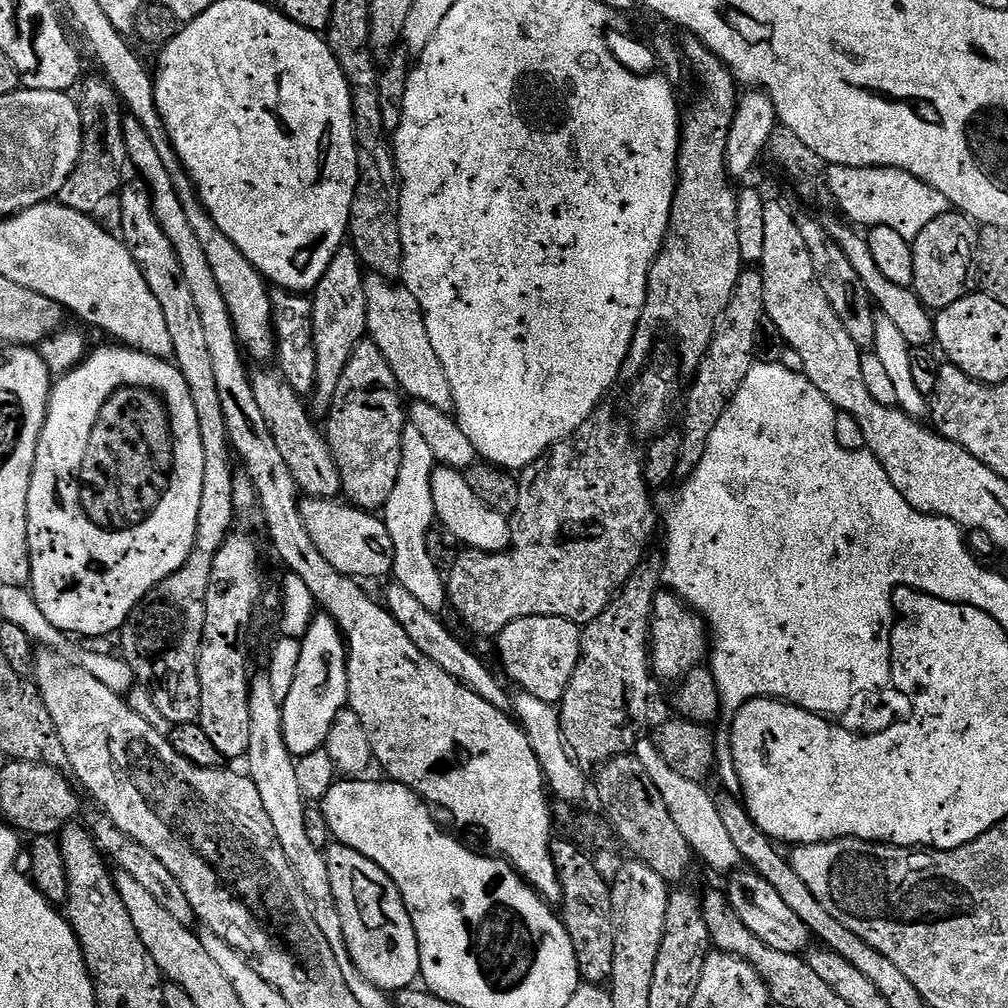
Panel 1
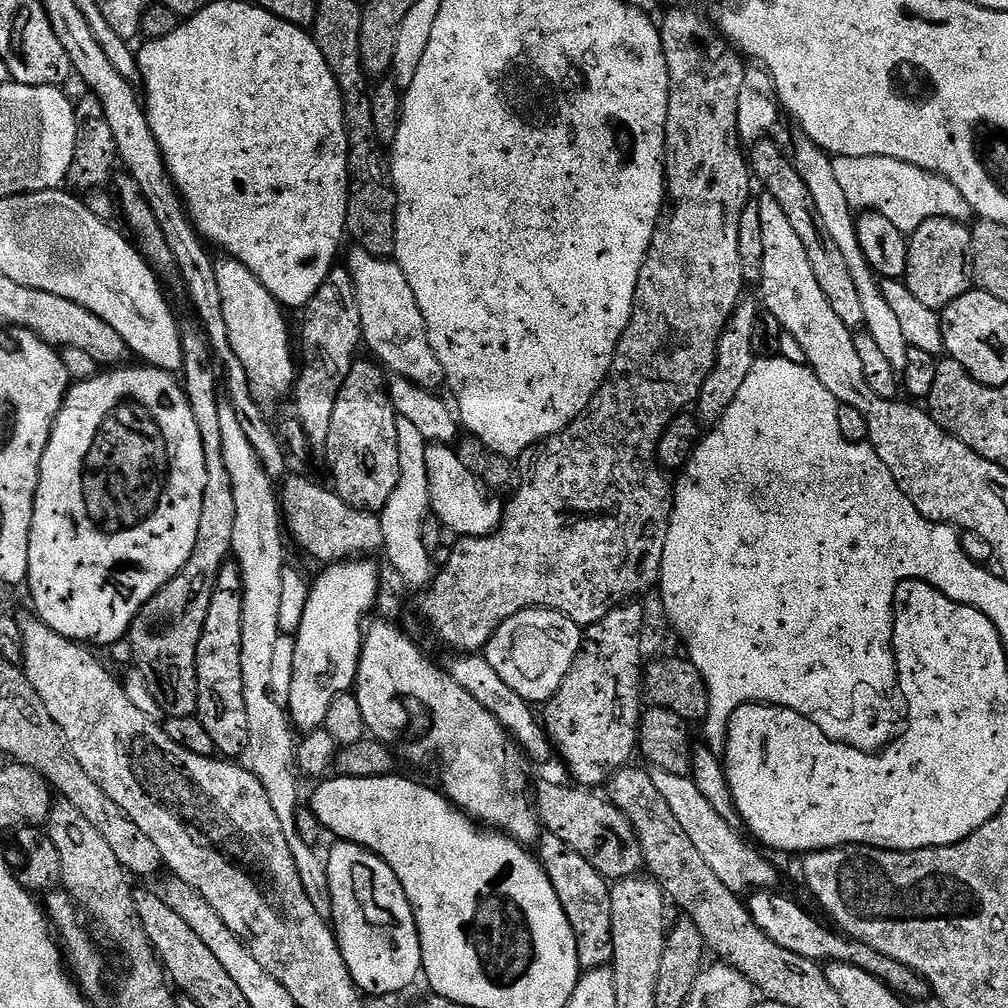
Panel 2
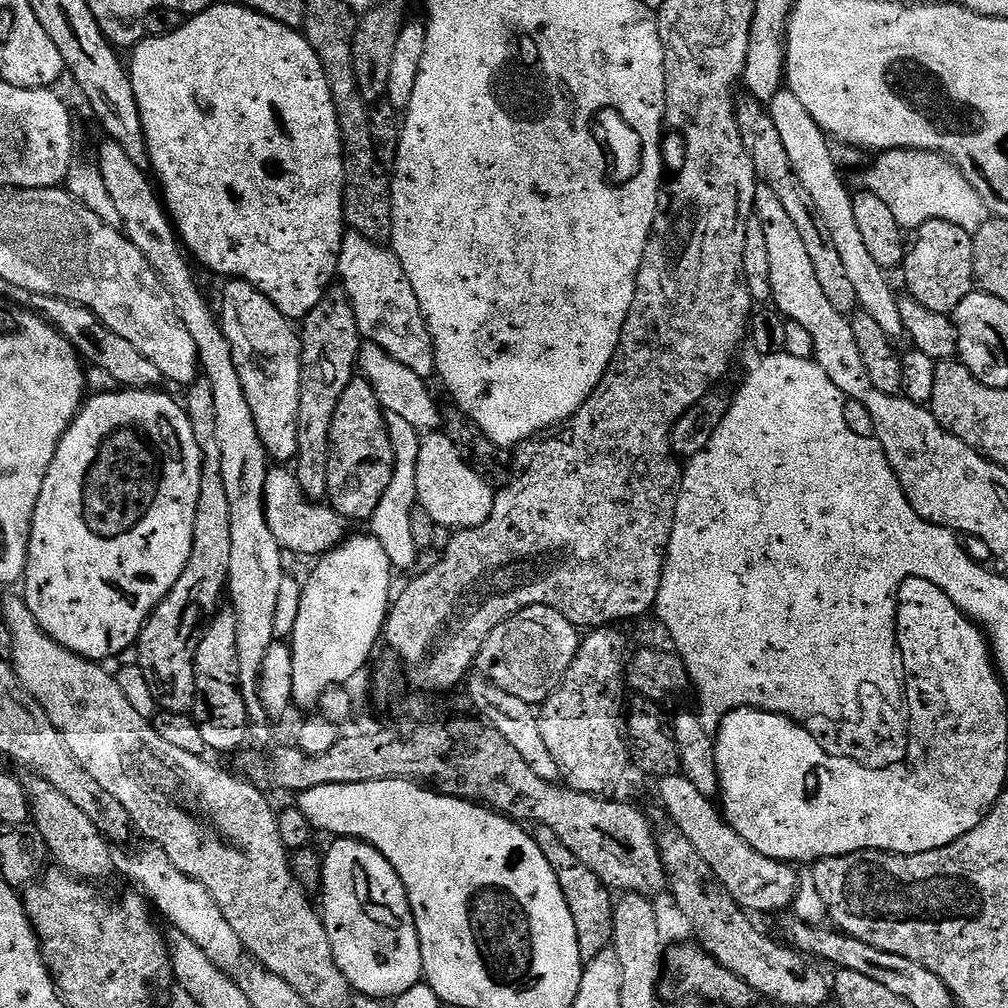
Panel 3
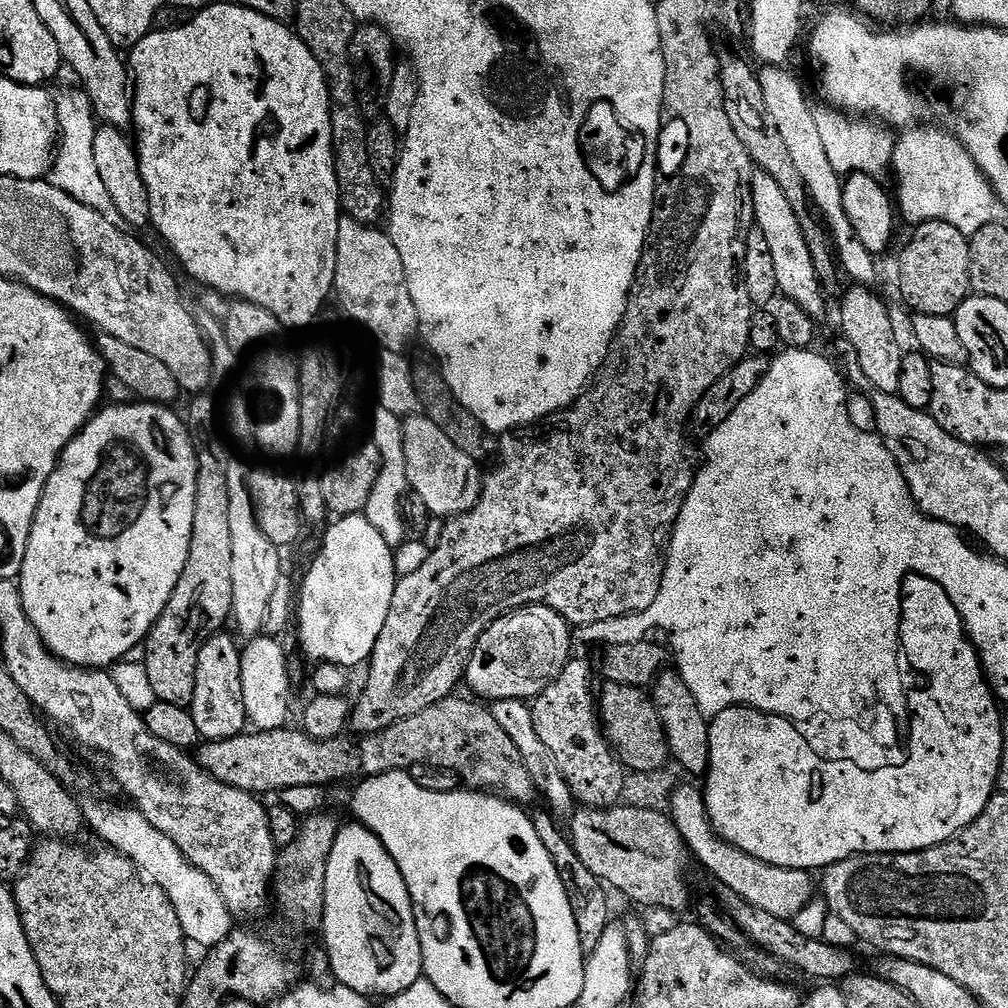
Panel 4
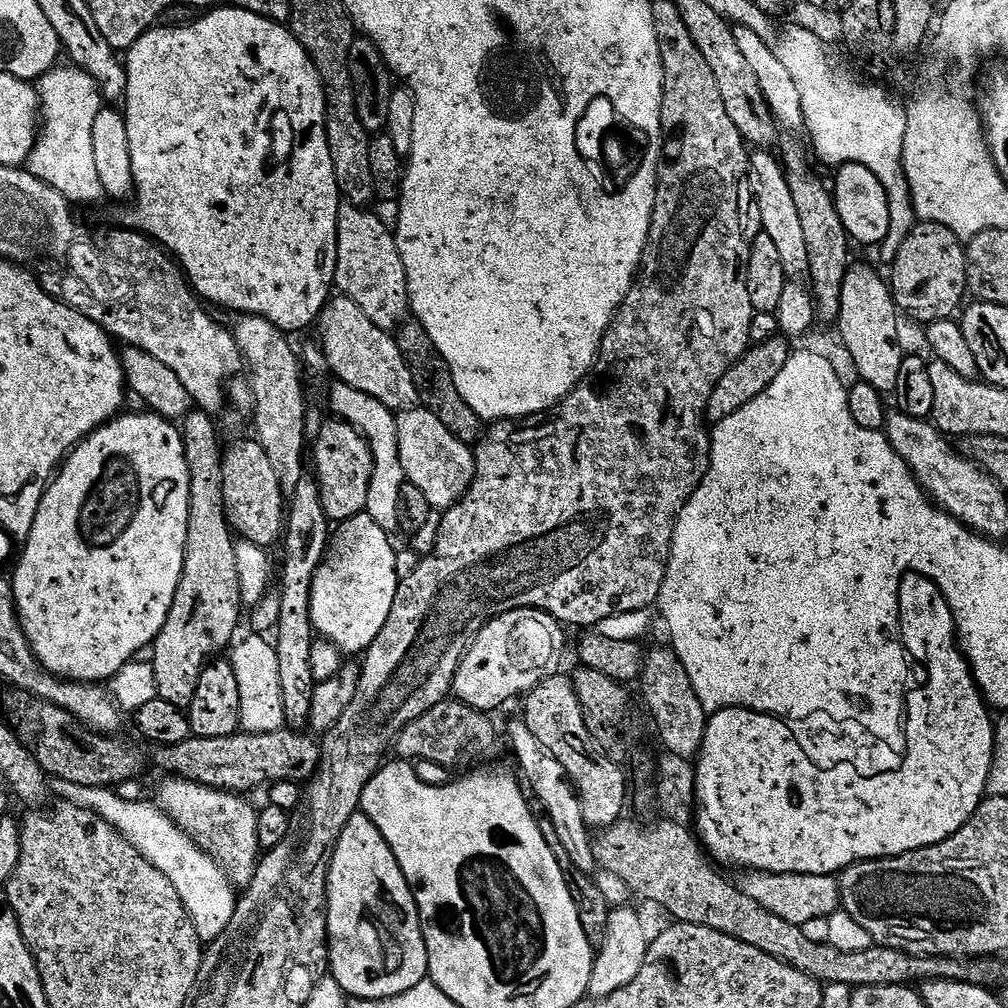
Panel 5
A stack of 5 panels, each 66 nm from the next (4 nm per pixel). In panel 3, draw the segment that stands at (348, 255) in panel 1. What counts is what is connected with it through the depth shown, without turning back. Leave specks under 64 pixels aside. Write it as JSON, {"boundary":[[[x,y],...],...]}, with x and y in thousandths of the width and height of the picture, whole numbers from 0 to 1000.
{"boundary":[[[330,284],[321,291],[319,300],[308,308],[296,325],[298,331],[298,350],[300,351],[300,379],[296,387],[296,446],[292,457],[292,467],[296,474],[296,482],[304,490],[306,496],[320,497],[325,491],[327,478],[327,419],[331,419],[331,407],[335,407],[335,399],[339,391],[343,391],[343,383],[355,369],[355,350],[359,334],[355,327],[355,319],[351,315],[351,304],[347,304],[347,296],[340,284]]]}

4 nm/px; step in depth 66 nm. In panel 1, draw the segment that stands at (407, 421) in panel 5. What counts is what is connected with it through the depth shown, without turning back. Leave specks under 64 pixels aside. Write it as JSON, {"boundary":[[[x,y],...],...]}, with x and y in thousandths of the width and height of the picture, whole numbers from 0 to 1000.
{"boundary":[[[439,462],[432,464],[429,468],[429,493],[436,523],[439,527],[449,529],[461,545],[473,544],[479,548],[498,548],[508,539],[505,513],[482,502],[478,494],[474,494],[474,490],[466,486],[466,478],[462,478],[457,465]]]}

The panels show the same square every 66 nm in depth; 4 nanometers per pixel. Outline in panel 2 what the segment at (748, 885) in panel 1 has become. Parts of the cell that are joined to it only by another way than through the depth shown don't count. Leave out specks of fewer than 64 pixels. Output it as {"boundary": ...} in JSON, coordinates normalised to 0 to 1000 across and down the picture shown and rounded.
{"boundary":[[[751,883],[741,890],[740,898],[743,907],[751,916],[752,923],[764,931],[764,935],[772,935],[776,942],[784,942],[787,946],[796,946],[796,950],[804,950],[811,954],[827,956],[846,956],[851,962],[859,962],[859,966],[867,966],[880,980],[896,986],[902,993],[913,992],[922,987],[923,981],[908,964],[905,964],[895,954],[887,954],[879,946],[867,942],[867,938],[859,938],[854,933],[824,929],[806,909],[801,909],[782,889],[766,889],[765,884]]]}

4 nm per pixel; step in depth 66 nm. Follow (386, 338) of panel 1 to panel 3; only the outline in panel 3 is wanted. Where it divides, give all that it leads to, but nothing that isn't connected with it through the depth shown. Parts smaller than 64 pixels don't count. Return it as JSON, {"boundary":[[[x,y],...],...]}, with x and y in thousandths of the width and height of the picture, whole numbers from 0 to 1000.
{"boundary":[[[342,229],[333,268],[336,281],[347,296],[347,304],[351,304],[351,315],[355,319],[358,334],[364,340],[374,341],[376,345],[383,347],[387,355],[399,359],[399,363],[411,367],[411,371],[428,374],[433,369],[433,349],[429,346],[429,336],[415,304],[415,296],[411,296],[411,284],[407,284],[407,276],[403,276],[403,268],[399,268],[399,260],[395,260],[388,245],[372,242],[370,238],[354,230]]]}

